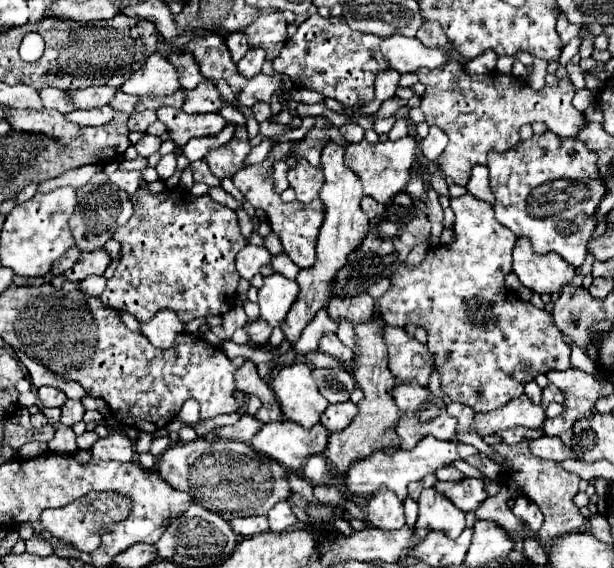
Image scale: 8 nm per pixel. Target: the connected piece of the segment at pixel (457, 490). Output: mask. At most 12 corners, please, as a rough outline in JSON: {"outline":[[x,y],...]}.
{"outline":[[481,478],[437,482],[463,512],[475,512],[487,498]]}

